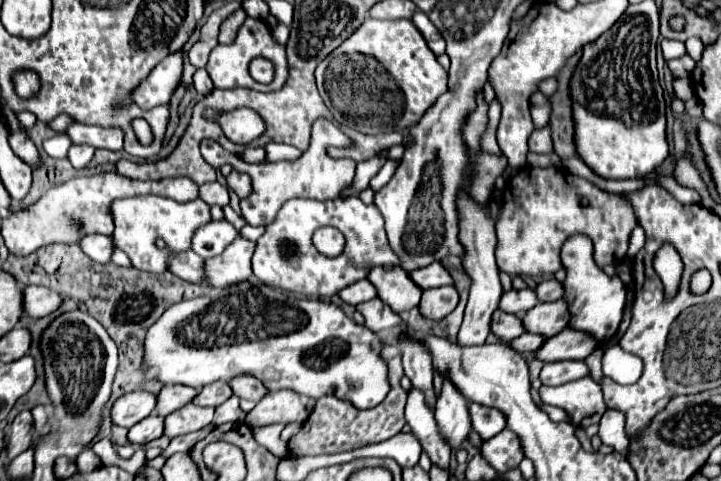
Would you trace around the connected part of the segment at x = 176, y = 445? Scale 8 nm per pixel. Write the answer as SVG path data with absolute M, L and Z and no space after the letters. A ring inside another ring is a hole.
M211 423L211 425L203 427L201 431L195 431L195 433L189 433L189 435L179 435L179 437L171 439L171 445L163 451L163 455L165 455L165 457L171 457L171 455L177 453L177 451L191 451L193 445L195 445L197 441L205 439L213 429L215 429L215 425Z

